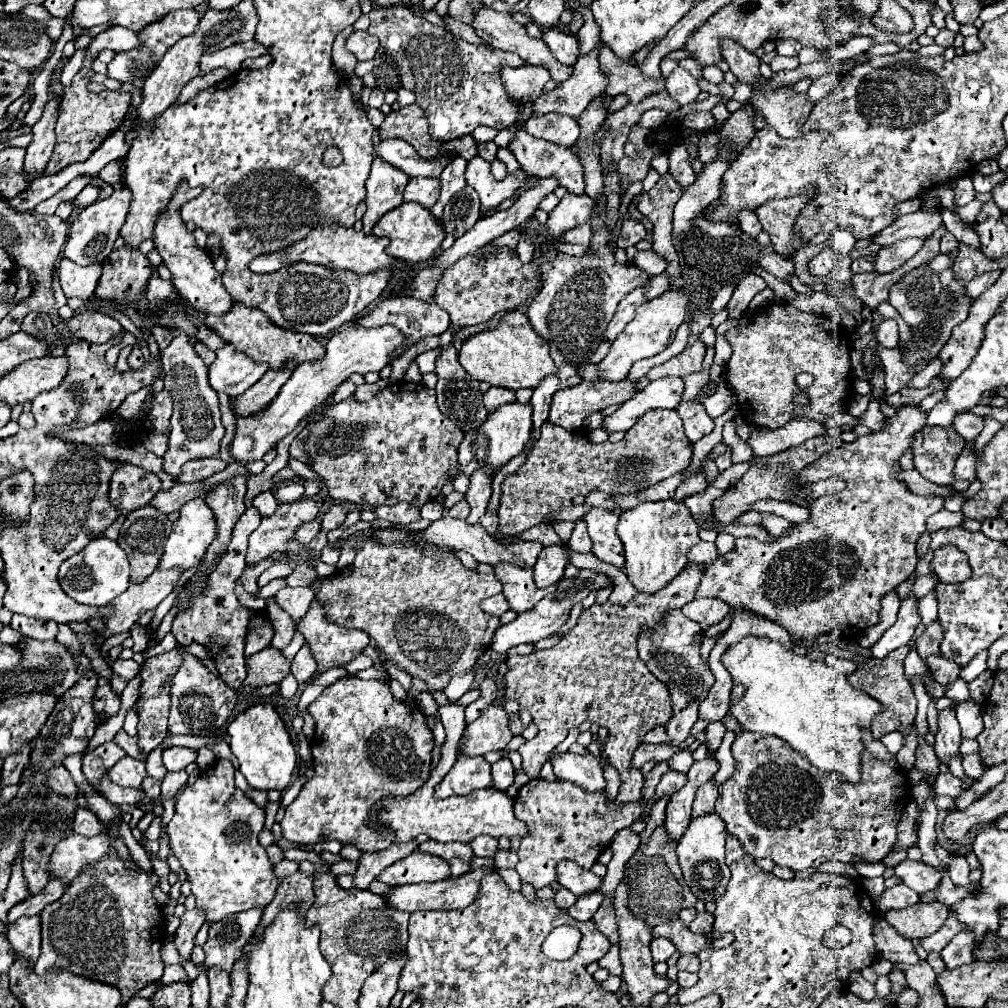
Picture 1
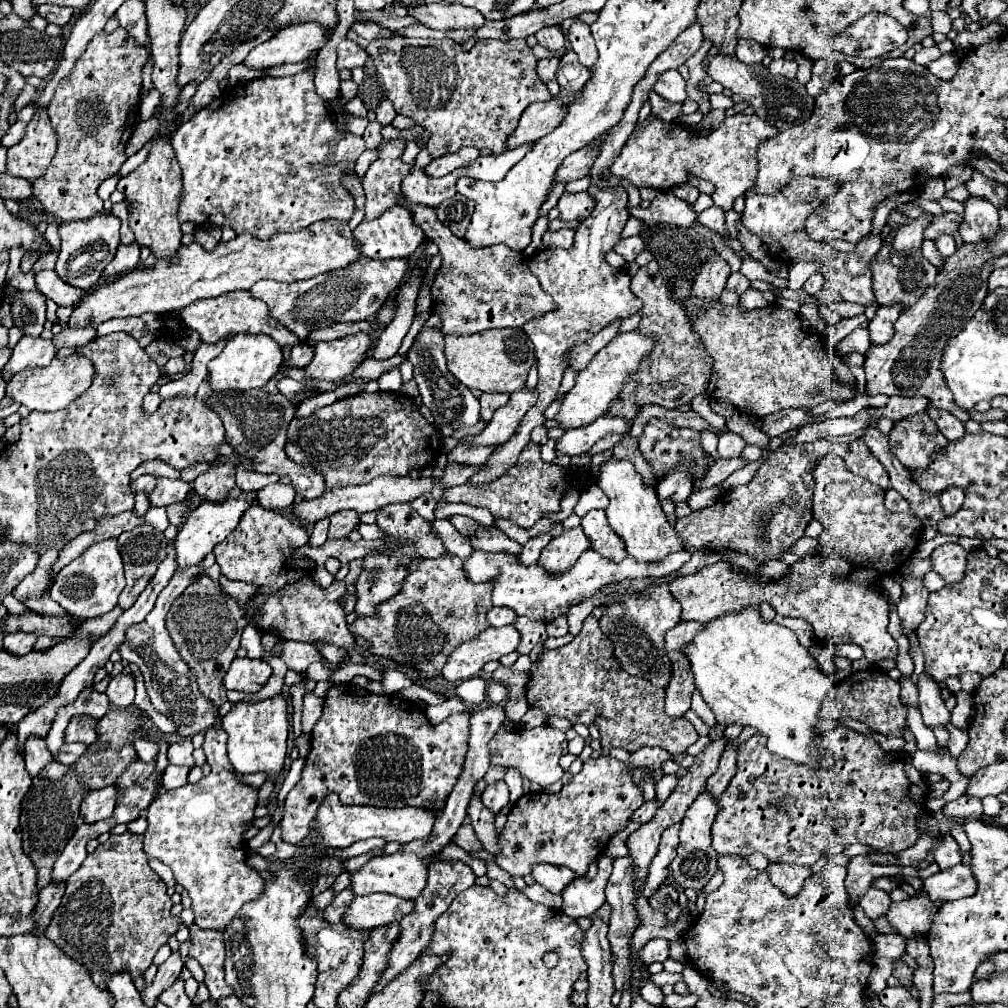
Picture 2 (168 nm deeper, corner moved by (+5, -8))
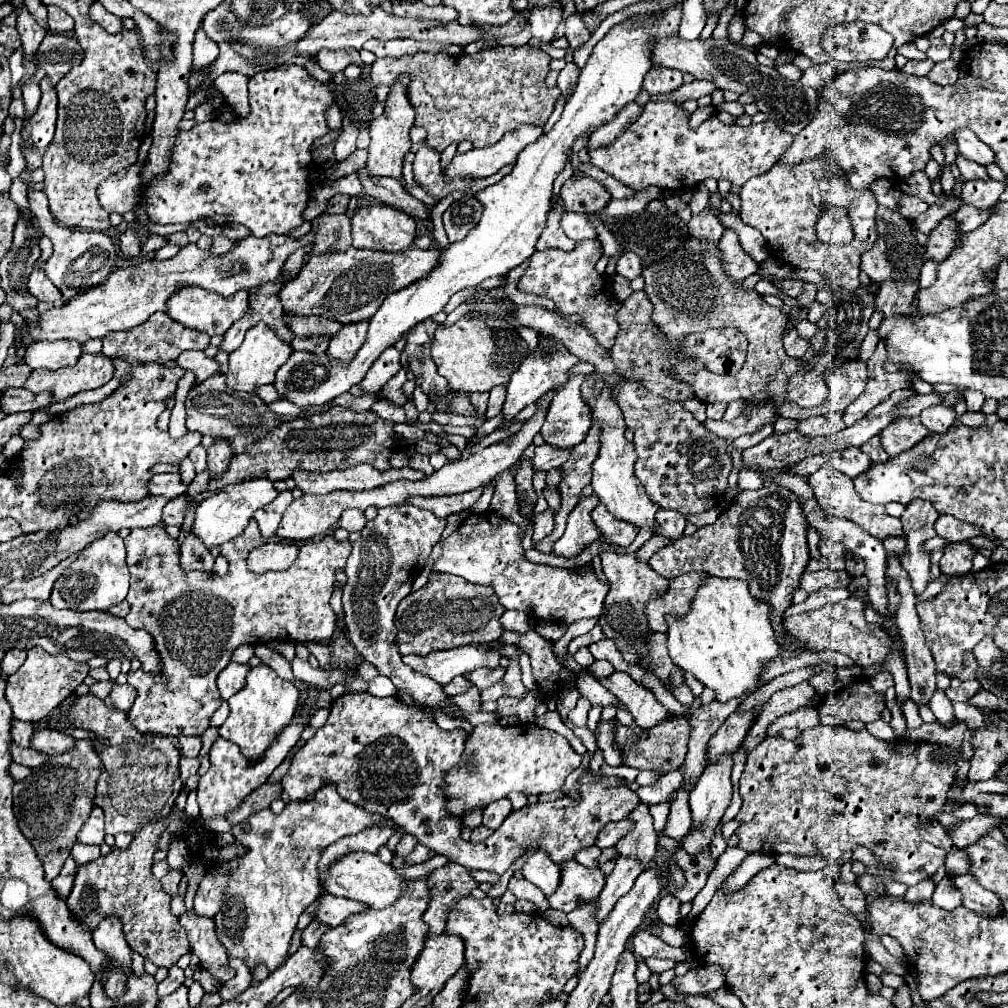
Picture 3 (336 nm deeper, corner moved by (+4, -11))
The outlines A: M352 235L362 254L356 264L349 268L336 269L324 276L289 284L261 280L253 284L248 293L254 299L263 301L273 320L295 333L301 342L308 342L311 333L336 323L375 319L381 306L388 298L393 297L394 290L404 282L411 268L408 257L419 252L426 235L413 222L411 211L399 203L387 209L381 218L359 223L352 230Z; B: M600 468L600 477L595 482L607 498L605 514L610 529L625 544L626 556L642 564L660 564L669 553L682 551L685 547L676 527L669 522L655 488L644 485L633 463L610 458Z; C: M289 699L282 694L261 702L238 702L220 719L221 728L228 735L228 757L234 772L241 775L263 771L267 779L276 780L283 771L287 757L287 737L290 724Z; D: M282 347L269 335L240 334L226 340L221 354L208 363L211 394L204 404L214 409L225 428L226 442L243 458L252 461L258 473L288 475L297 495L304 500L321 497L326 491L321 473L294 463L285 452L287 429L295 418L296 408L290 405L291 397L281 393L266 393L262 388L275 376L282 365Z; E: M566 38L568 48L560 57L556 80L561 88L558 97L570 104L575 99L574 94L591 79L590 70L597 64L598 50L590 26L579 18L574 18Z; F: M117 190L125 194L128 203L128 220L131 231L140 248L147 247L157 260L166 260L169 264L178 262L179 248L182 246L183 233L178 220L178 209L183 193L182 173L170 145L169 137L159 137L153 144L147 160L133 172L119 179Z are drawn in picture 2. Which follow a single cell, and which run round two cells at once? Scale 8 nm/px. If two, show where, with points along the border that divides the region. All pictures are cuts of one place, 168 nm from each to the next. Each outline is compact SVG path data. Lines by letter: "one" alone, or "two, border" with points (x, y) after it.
A: two, border (362, 254), (366, 254), (371, 258), (381, 259), (407, 258)
B: one
C: one
D: two, border (261, 388), (254, 387), (244, 391), (212, 392)
E: two, border (568, 48), (573, 51), (578, 60), (589, 70)
F: one

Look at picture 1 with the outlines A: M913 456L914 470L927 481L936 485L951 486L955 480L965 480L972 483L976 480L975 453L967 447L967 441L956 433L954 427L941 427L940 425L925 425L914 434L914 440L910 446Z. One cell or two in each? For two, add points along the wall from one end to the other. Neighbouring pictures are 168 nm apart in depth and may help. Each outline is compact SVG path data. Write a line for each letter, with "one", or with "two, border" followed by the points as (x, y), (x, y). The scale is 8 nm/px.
A: two, border (966, 446), (955, 460), (952, 469), (955, 479)

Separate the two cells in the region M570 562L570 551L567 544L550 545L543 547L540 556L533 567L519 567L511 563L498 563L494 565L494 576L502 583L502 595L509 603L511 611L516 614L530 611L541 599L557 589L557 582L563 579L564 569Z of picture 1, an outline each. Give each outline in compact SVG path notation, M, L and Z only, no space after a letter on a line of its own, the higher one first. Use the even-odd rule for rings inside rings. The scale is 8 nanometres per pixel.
M567 544L543 547L534 564L534 584L543 588L557 584L563 579L564 569L570 562Z
M511 563L494 565L494 576L502 583L502 595L509 603L511 611L516 614L530 611L541 599L557 589L557 584L537 587L534 584L534 568L519 567Z

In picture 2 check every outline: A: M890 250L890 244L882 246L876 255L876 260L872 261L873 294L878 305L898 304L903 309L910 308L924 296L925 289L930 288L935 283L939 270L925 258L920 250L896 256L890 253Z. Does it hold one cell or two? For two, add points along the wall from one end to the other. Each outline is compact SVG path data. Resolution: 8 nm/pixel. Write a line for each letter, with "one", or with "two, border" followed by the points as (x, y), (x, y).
A: one

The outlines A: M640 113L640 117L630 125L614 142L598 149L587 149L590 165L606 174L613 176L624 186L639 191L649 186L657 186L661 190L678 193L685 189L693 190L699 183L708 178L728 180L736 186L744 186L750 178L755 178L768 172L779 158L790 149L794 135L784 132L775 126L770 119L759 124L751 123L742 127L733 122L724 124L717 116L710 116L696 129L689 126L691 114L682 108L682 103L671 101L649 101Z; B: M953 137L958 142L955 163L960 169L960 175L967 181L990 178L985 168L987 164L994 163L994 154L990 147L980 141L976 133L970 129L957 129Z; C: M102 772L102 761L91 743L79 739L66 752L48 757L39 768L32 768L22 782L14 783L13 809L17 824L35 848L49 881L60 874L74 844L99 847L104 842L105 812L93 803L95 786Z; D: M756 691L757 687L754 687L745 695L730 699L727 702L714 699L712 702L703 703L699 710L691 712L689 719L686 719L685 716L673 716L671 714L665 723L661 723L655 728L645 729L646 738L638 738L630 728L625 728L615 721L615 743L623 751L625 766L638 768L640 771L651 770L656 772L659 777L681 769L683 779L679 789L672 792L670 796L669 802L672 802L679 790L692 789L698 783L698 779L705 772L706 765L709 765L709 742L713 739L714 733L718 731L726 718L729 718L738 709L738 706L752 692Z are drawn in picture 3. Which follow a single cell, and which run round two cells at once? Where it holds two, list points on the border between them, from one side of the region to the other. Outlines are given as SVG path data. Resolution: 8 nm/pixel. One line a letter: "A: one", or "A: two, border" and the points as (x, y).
A: one
B: two, border (958, 151), (968, 159), (972, 159), (985, 166)
C: two, border (94, 806), (76, 835), (77, 842)
D: two, border (688, 719), (689, 731), (681, 768)

